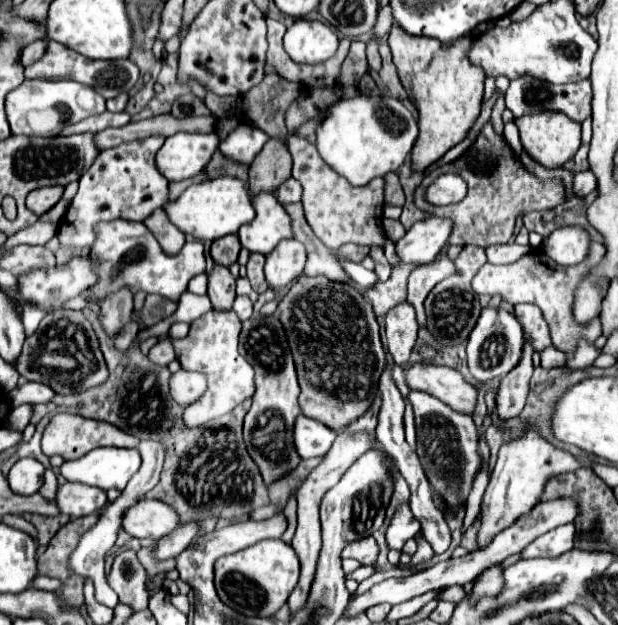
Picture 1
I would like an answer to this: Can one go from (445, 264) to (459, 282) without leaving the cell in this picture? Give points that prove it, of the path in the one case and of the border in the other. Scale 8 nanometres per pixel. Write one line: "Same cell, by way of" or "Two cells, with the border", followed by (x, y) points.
Two cells, with the border (426, 327), (426, 312), (424, 309), (424, 301), (439, 282), (446, 280), (449, 276), (452, 276), (454, 274), (454, 261)

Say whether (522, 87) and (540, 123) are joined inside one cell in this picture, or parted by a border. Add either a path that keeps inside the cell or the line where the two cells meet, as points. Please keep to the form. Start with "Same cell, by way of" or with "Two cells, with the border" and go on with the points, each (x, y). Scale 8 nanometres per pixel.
Two cells, with the border (514, 119), (519, 119), (526, 115), (534, 115), (534, 113), (541, 113), (542, 111), (551, 111), (563, 113), (571, 120), (582, 124)

